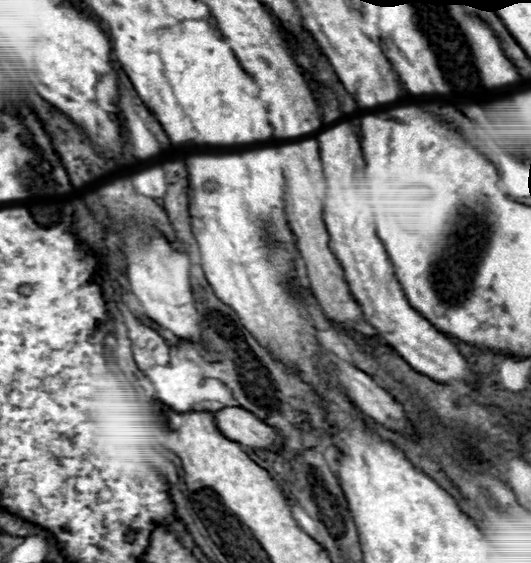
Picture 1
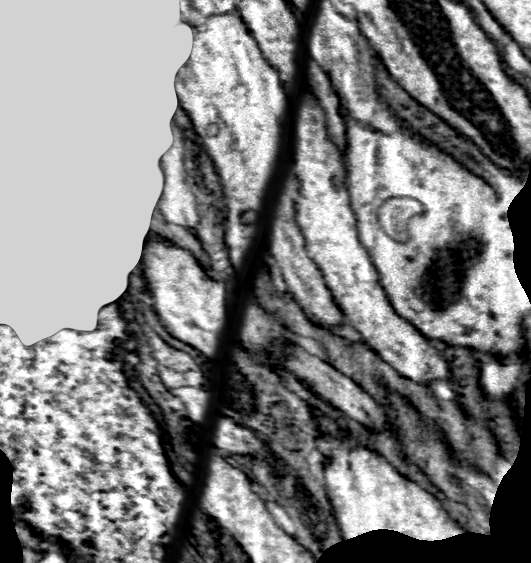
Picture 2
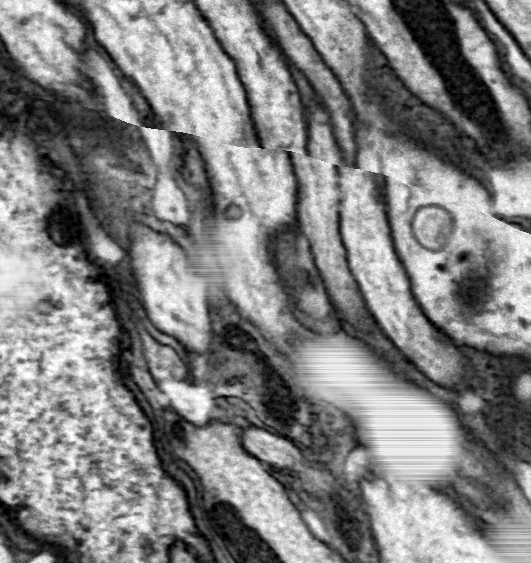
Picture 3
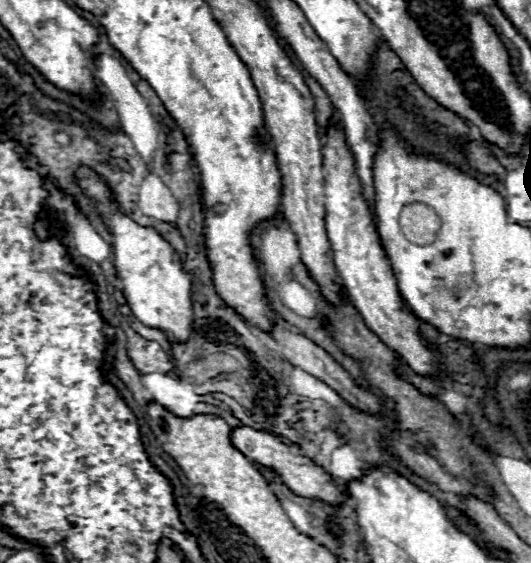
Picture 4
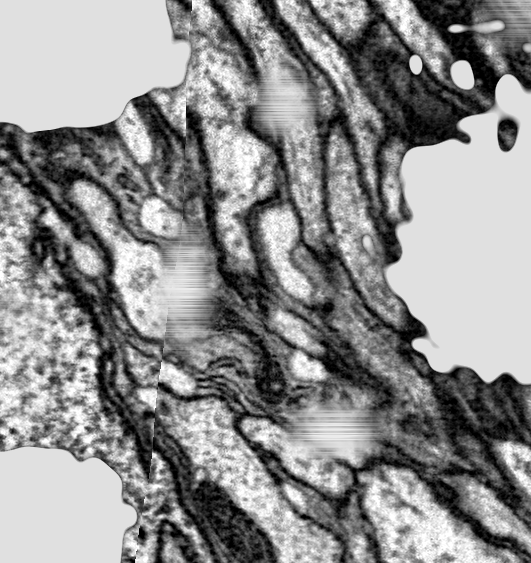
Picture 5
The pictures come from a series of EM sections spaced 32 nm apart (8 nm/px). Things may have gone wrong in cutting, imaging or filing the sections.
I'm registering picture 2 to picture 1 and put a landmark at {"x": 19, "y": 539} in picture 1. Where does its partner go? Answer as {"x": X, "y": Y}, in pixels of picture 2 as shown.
{"x": 42, "y": 552}

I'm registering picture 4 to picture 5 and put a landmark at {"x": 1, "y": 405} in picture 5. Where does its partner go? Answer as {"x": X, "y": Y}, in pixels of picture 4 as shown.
{"x": 2, "y": 389}

